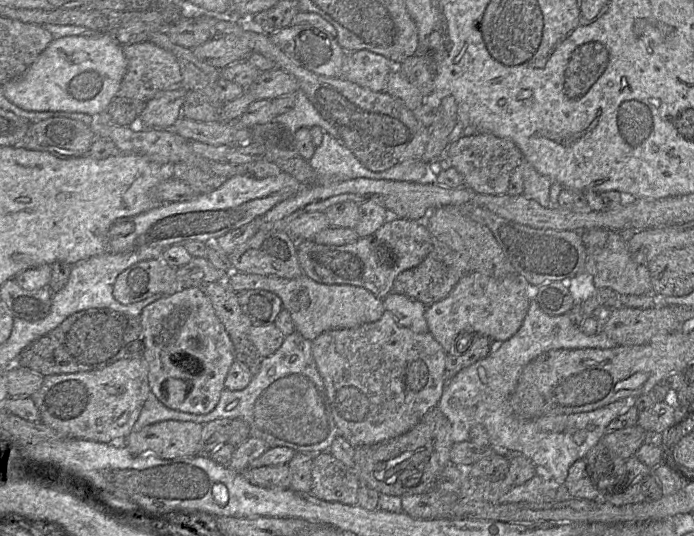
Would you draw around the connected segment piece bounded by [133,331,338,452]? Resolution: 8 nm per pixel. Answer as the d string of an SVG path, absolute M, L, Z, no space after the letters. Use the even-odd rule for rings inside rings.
M297 331L286 336L281 347L273 355L262 359L258 373L252 376L246 388L241 391L231 391L224 388L218 404L207 414L191 414L167 408L150 391L142 411L133 426L133 431L140 431L148 425L166 420L206 424L221 418L241 418L245 420L250 427L250 437L263 439L270 447L289 447L296 452L328 451L333 440L338 436L338 429L333 420L323 380L312 355L312 342L305 339Z

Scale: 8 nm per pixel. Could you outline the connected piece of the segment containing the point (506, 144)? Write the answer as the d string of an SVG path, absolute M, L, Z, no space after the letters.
M487 133L459 138L446 151L446 163L463 176L464 187L486 195L507 194L511 175L522 159L522 152L512 140Z

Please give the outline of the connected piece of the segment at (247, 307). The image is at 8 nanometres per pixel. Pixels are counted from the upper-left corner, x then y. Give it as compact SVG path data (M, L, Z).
M248 290L237 294L240 308L252 326L272 324L283 309L280 297L266 290Z

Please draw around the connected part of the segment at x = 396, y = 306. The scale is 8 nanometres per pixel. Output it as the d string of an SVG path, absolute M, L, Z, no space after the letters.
M393 291L382 301L385 310L389 311L401 326L417 333L428 332L425 318L426 305L416 299Z

